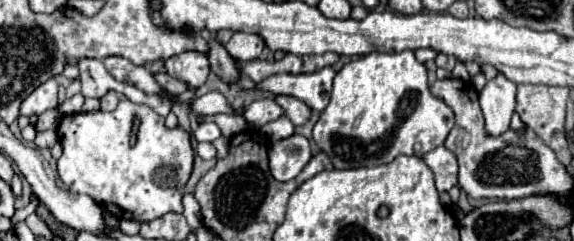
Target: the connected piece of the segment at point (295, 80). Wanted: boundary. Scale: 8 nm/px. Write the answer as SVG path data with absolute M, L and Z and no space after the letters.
M324 67L314 73L304 75L290 75L290 73L278 73L262 79L256 83L256 89L272 95L292 95L300 101L304 101L310 109L322 111L326 109L330 101L330 89L332 79L336 71L332 67Z

